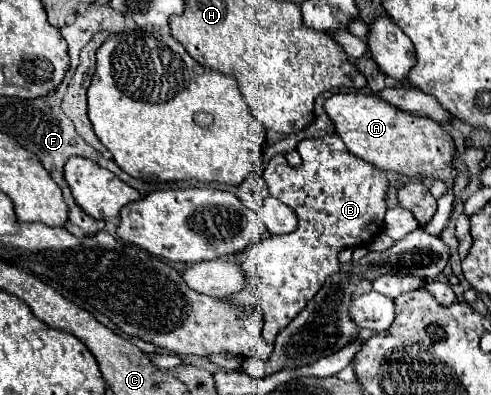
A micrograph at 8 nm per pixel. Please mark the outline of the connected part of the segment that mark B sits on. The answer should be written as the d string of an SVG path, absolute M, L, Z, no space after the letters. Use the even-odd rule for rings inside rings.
M302 140L298 144L302 164L290 168L282 154L274 156L266 166L266 184L270 194L290 204L298 216L298 230L286 236L268 236L244 252L224 256L238 262L248 276L248 288L226 298L242 304L244 310L262 310L264 336L274 342L278 332L286 328L318 294L326 278L338 272L338 252L348 246L368 244L374 236L372 228L384 232L388 178L384 170L364 164L364 160L330 150L322 140Z

